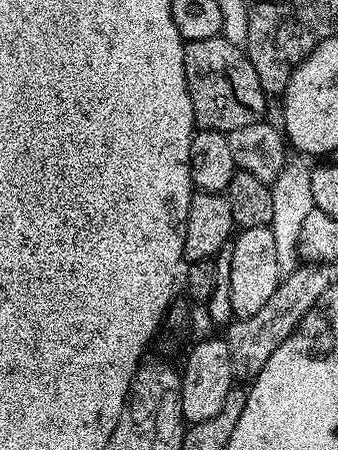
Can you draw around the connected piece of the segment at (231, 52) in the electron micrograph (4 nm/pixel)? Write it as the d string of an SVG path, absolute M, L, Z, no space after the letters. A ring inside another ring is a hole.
M218 35L188 42L185 47L185 78L193 100L193 120L200 128L228 135L266 116L267 95L248 53L226 37Z

